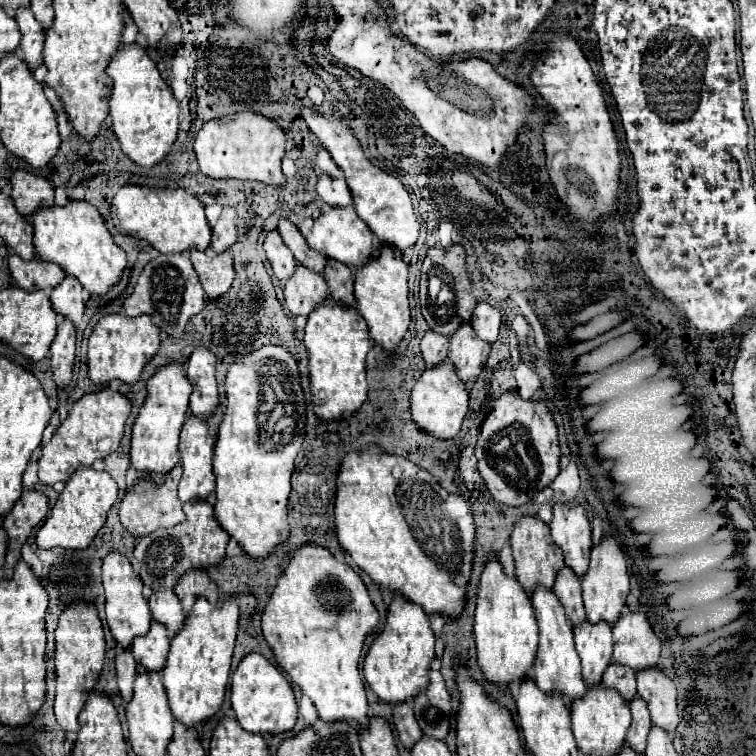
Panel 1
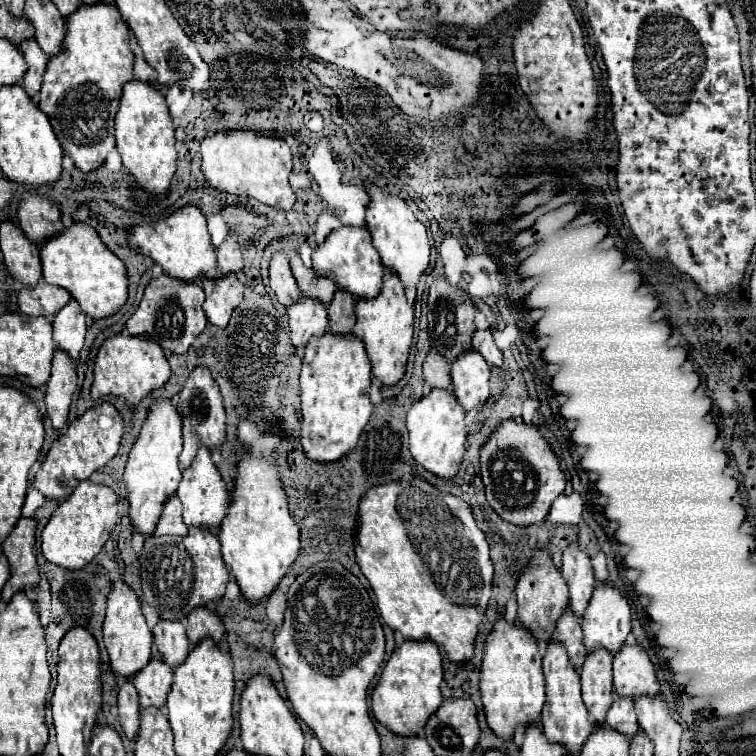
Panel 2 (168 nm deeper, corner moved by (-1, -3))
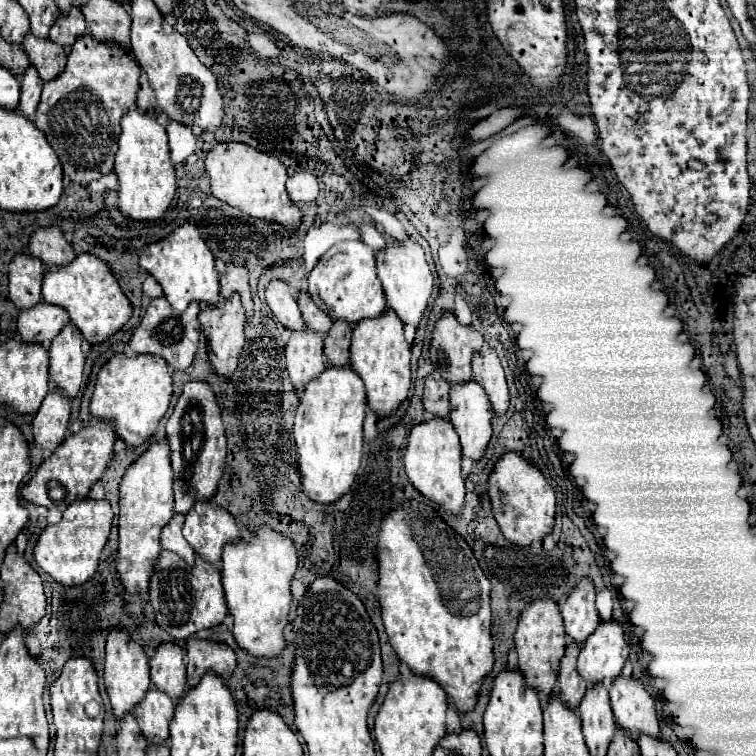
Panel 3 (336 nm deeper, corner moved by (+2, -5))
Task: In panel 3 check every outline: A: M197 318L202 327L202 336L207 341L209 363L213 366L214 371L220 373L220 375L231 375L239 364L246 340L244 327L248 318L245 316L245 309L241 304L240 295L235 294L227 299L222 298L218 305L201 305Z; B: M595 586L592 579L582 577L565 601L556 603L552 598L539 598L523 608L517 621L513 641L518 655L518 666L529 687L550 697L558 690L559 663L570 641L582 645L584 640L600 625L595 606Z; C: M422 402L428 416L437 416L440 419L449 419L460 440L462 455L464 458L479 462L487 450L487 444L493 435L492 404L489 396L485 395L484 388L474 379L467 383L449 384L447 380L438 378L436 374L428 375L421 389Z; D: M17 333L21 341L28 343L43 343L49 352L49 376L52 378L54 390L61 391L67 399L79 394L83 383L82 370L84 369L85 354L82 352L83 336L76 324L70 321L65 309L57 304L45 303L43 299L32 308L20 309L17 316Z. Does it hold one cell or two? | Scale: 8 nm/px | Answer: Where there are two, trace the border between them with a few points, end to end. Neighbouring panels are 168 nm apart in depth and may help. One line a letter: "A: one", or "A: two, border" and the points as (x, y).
A: one
B: two, border (560, 603), (558, 606), (565, 634), (570, 640)
C: two, border (450, 384), (448, 391), (450, 404), (447, 414), (448, 418)
D: two, border (70, 321), (57, 334), (47, 346)

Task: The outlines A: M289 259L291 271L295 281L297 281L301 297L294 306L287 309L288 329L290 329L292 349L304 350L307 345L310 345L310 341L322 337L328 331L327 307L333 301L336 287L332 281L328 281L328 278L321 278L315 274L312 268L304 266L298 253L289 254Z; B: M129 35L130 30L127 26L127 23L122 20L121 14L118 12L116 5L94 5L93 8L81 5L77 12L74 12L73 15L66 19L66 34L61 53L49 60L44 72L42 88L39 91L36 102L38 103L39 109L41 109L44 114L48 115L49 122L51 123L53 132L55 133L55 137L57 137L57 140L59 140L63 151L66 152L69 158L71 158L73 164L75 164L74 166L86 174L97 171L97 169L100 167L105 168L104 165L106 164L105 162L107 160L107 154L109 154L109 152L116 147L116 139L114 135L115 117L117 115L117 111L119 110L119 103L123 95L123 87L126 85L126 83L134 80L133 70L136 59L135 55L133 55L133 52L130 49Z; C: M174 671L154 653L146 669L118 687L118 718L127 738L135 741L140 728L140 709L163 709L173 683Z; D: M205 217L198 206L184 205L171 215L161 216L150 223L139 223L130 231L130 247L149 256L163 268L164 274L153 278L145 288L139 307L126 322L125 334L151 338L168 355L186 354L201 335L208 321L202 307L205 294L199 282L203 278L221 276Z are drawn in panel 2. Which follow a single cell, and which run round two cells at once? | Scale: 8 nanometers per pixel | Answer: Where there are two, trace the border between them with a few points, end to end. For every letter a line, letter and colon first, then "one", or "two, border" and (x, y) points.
A: two, border (301, 297), (310, 297), (326, 307)
B: one
C: two, border (132, 681), (138, 695), (140, 708)
D: two, border (164, 274), (166, 273), (172, 278), (184, 282), (198, 282)

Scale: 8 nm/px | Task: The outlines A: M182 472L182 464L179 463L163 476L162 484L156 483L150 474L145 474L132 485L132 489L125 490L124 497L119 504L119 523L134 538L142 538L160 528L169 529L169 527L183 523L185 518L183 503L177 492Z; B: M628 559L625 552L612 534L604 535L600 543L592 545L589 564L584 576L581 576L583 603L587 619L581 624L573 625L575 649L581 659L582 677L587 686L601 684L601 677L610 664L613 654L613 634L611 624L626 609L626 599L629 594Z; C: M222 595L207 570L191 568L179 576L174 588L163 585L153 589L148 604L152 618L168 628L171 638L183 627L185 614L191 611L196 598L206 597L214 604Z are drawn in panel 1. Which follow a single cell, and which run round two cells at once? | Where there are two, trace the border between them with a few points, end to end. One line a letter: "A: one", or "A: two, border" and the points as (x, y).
A: one
B: two, border (587, 617), (591, 622), (603, 619), (610, 624)
C: two, border (173, 588), (173, 591), (180, 599), (184, 614)

